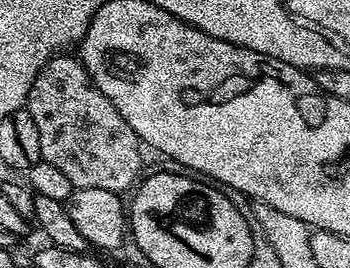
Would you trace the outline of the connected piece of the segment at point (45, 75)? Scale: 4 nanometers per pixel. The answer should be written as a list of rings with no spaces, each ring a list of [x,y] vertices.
[[[59,53],[48,60],[40,73],[36,73],[36,81],[32,81],[24,110],[32,117],[32,121],[36,121],[43,160],[56,165],[56,169],[60,169],[60,173],[64,173],[64,177],[68,177],[68,181],[72,181],[75,188],[108,189],[126,193],[126,190],[129,192],[139,182],[143,174],[143,144],[132,125],[128,125],[128,121],[124,121],[124,117],[116,113],[116,105],[112,105],[112,101],[108,101],[108,97],[104,97],[104,93],[100,93],[98,86],[90,80],[81,58],[74,56],[73,59],[70,53]]]

